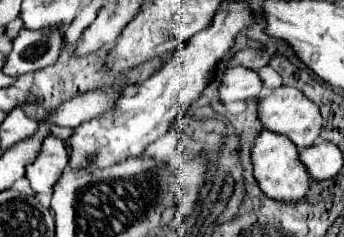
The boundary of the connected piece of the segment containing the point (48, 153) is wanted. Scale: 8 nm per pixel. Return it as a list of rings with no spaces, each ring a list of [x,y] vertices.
[[[49,136],[43,144],[39,158],[27,168],[25,176],[35,192],[53,194],[53,186],[61,178],[65,166],[67,166],[65,142],[57,136]]]

